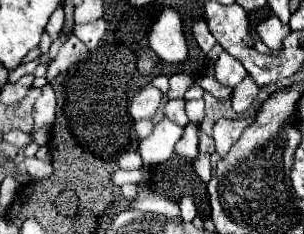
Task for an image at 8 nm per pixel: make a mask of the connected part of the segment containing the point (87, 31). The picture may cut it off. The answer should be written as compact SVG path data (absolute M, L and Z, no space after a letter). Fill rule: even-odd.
M98 19L98 21L88 23L88 25L78 25L78 27L74 27L74 35L76 35L78 39L82 39L82 41L88 45L90 51L96 49L96 45L100 43L100 39L102 39L104 33L106 33L106 21L104 21L104 19Z

